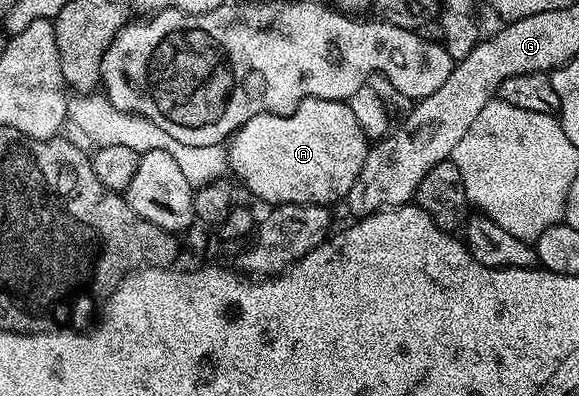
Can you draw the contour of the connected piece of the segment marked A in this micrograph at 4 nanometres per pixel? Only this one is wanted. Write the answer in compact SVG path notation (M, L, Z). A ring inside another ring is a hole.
M307 96L285 116L260 114L228 140L228 168L258 200L275 204L325 204L345 201L364 170L368 137L349 103Z

